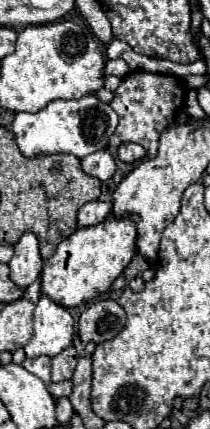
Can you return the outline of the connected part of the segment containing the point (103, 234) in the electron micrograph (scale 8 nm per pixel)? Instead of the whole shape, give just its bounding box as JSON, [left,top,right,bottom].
[40,217,136,307]

